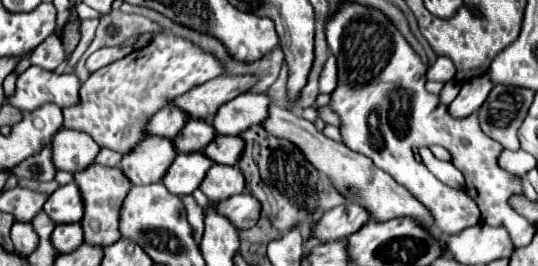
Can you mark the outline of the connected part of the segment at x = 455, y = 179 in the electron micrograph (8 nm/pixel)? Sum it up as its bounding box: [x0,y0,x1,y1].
[419,147,465,189]

